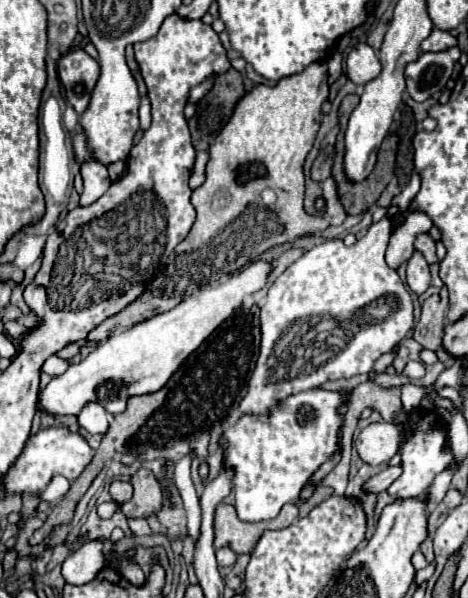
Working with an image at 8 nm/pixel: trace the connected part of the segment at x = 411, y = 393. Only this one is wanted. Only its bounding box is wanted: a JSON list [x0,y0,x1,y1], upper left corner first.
[401,383,427,415]

